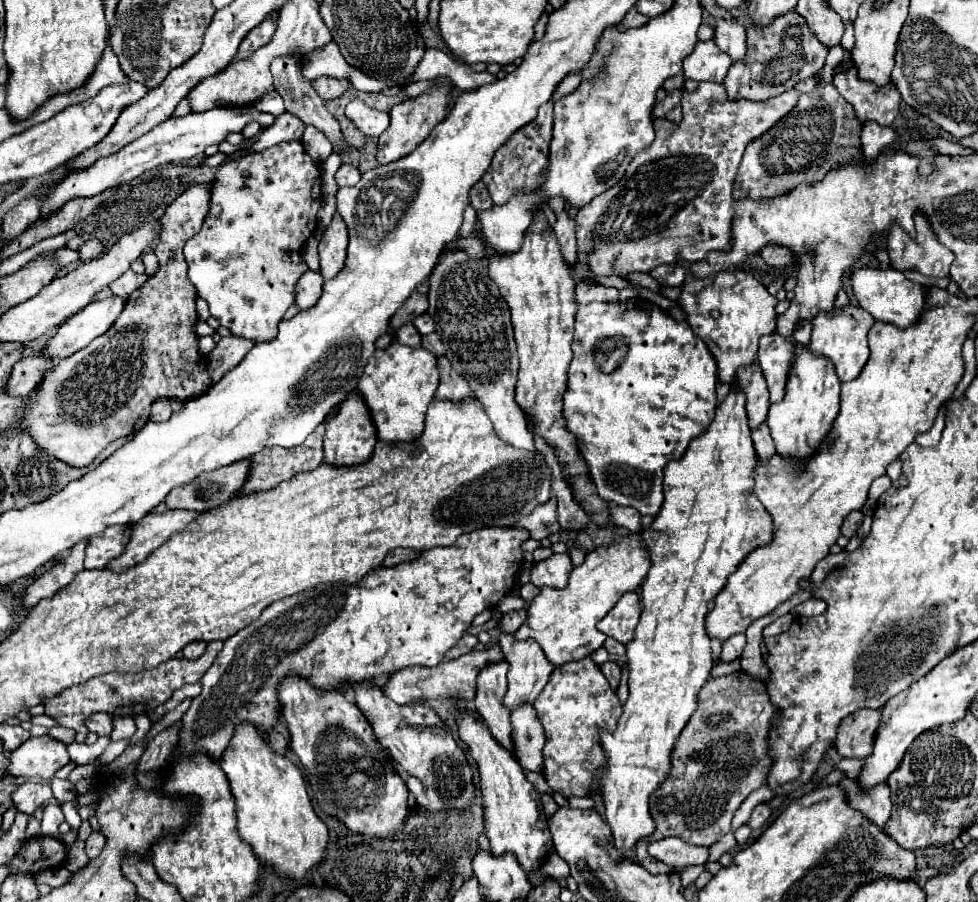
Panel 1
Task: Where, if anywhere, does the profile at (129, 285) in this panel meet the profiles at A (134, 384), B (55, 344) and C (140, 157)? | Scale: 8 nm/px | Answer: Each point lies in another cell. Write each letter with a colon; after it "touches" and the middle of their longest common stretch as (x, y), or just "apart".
A: touches (137, 289)
B: touches (120, 296)
C: apart

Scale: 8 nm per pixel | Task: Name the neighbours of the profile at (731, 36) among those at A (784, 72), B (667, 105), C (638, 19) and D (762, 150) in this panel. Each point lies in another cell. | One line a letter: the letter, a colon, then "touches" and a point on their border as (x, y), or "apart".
A: touches (746, 48)
B: apart
C: apart
D: apart

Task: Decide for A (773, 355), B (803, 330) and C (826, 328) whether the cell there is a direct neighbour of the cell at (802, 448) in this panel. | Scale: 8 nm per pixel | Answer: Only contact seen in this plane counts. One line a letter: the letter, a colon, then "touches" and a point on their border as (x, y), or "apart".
A: touches (786, 378)
B: touches (801, 345)
C: touches (829, 360)

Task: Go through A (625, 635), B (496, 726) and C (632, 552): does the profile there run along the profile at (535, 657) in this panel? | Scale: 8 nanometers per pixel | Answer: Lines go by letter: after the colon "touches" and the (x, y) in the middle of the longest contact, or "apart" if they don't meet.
A: apart
B: touches (506, 687)
C: touches (539, 646)

